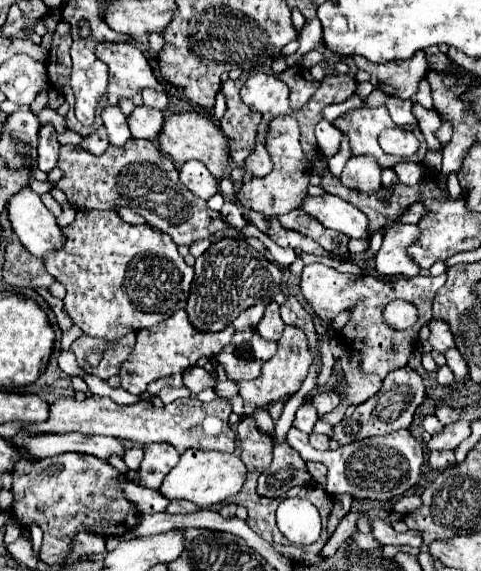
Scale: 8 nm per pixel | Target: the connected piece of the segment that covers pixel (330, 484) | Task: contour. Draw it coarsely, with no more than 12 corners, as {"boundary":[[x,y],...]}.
{"boundary":[[407,429],[337,451],[287,443],[327,465],[325,491],[389,501],[425,473],[423,445]]}

